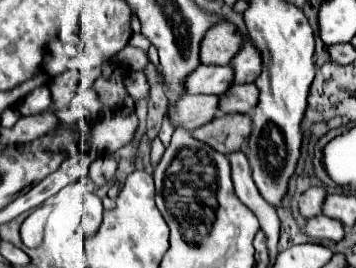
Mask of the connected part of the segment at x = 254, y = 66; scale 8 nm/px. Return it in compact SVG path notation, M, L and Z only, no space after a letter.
M248 41L248 43L234 55L234 59L230 61L230 67L232 67L232 71L234 71L234 79L232 79L234 85L254 83L254 79L260 75L260 69L262 69L262 61L260 61L258 49L252 47L252 43Z

